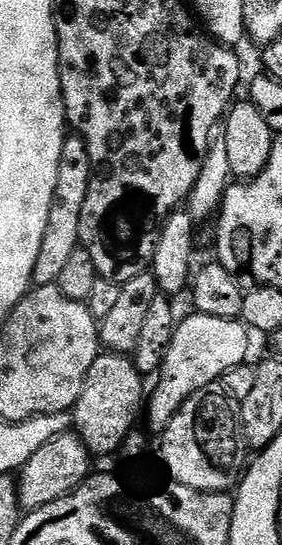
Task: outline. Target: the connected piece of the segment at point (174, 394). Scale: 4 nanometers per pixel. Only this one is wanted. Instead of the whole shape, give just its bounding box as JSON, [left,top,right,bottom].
[144,311,250,431]

